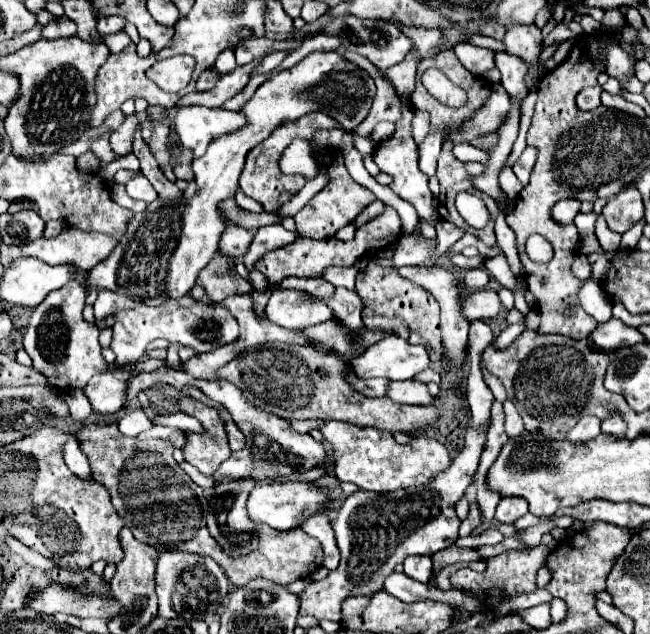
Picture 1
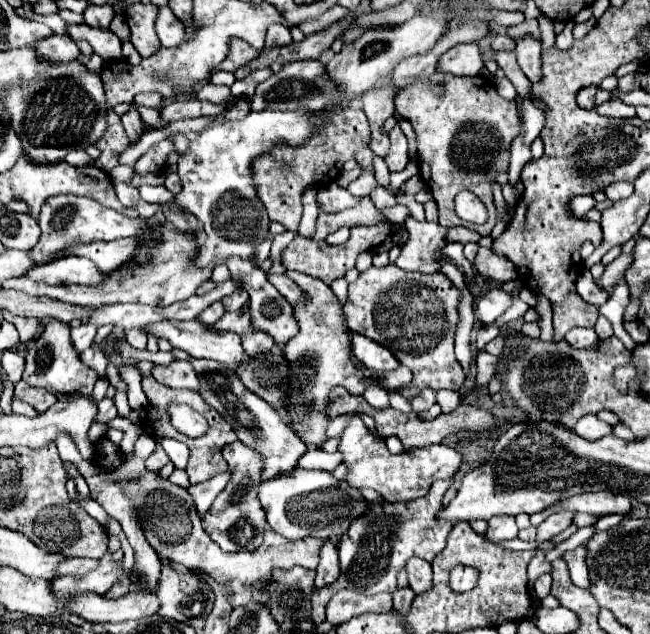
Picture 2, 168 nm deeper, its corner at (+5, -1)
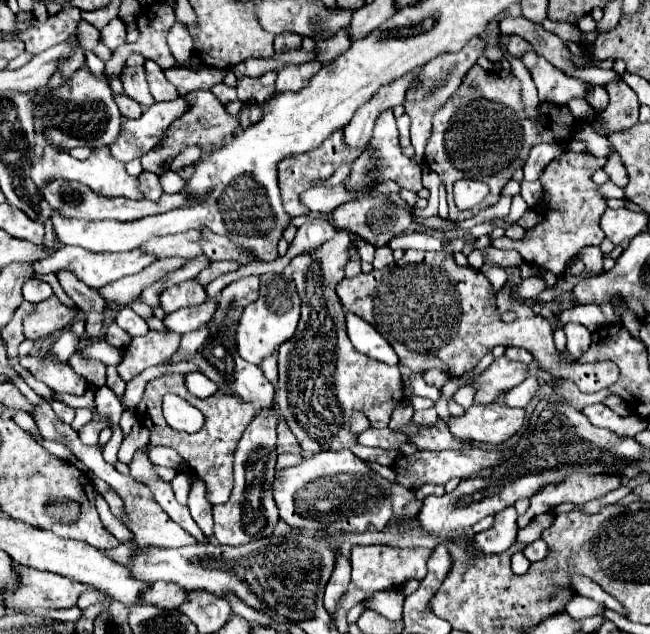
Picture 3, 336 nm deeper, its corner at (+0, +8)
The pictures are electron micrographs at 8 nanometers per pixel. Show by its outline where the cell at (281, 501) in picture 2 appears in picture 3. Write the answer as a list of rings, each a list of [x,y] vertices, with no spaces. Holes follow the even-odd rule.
[[[350,450],[318,452],[304,458],[298,466],[286,468],[274,480],[274,500],[280,508],[280,518],[306,532],[366,532],[384,530],[392,522],[390,482],[378,476],[364,460]]]

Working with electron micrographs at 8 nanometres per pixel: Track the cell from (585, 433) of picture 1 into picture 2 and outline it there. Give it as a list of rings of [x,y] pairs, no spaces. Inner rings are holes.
[[[585,415],[577,421],[575,425],[575,433],[587,441],[595,441],[601,439],[605,435],[611,433],[611,425],[603,423],[601,419],[597,419],[597,415]]]

